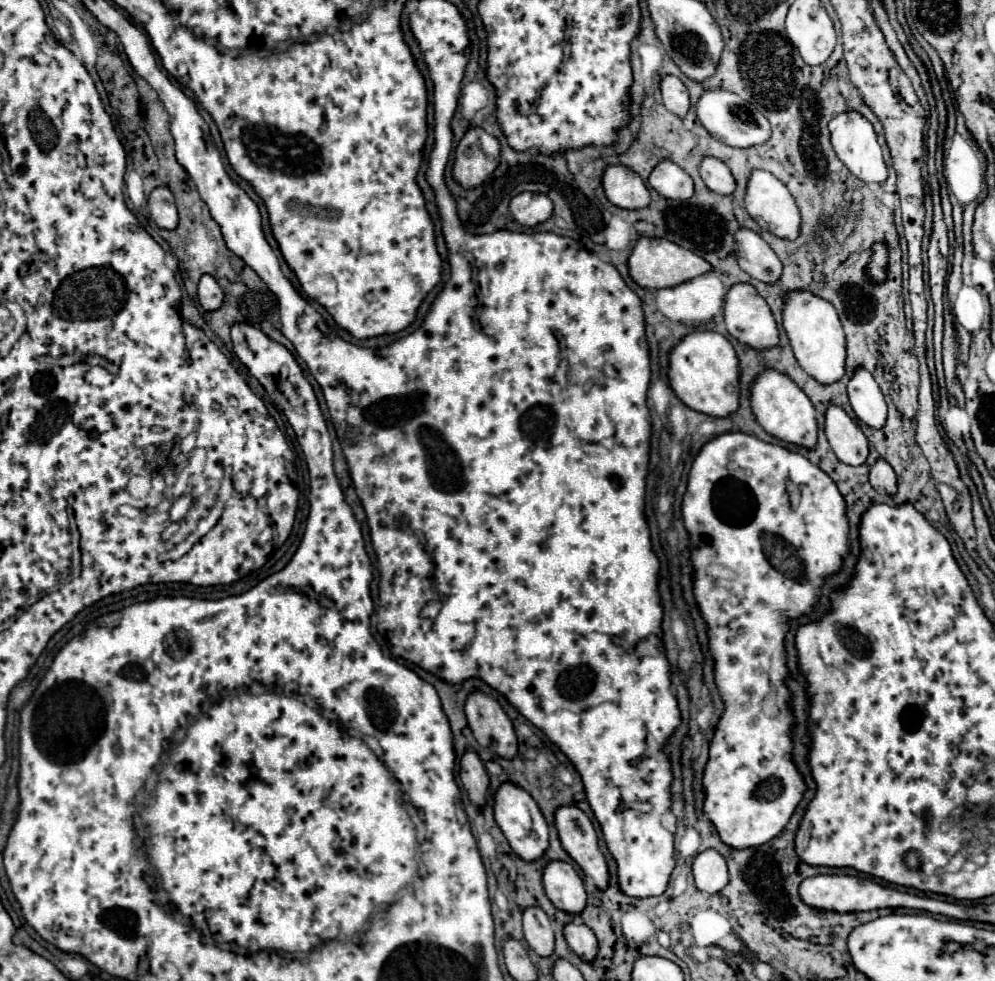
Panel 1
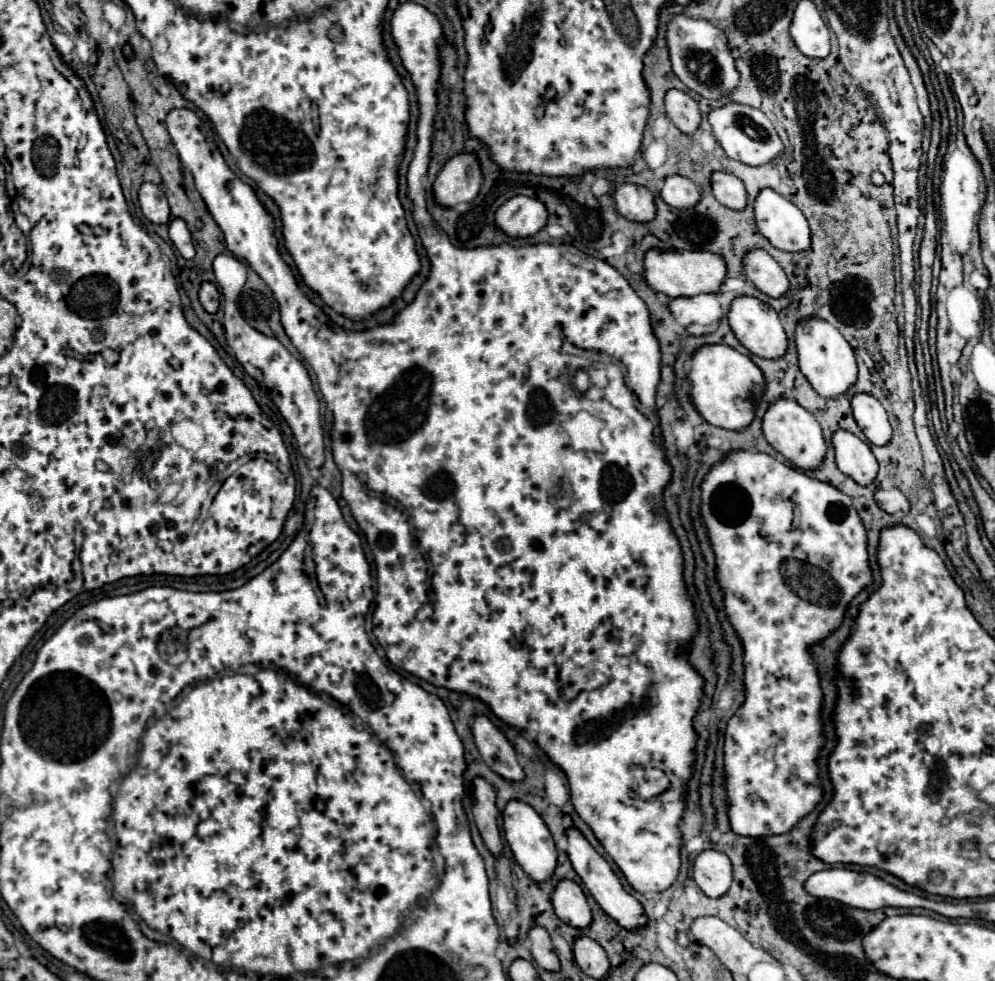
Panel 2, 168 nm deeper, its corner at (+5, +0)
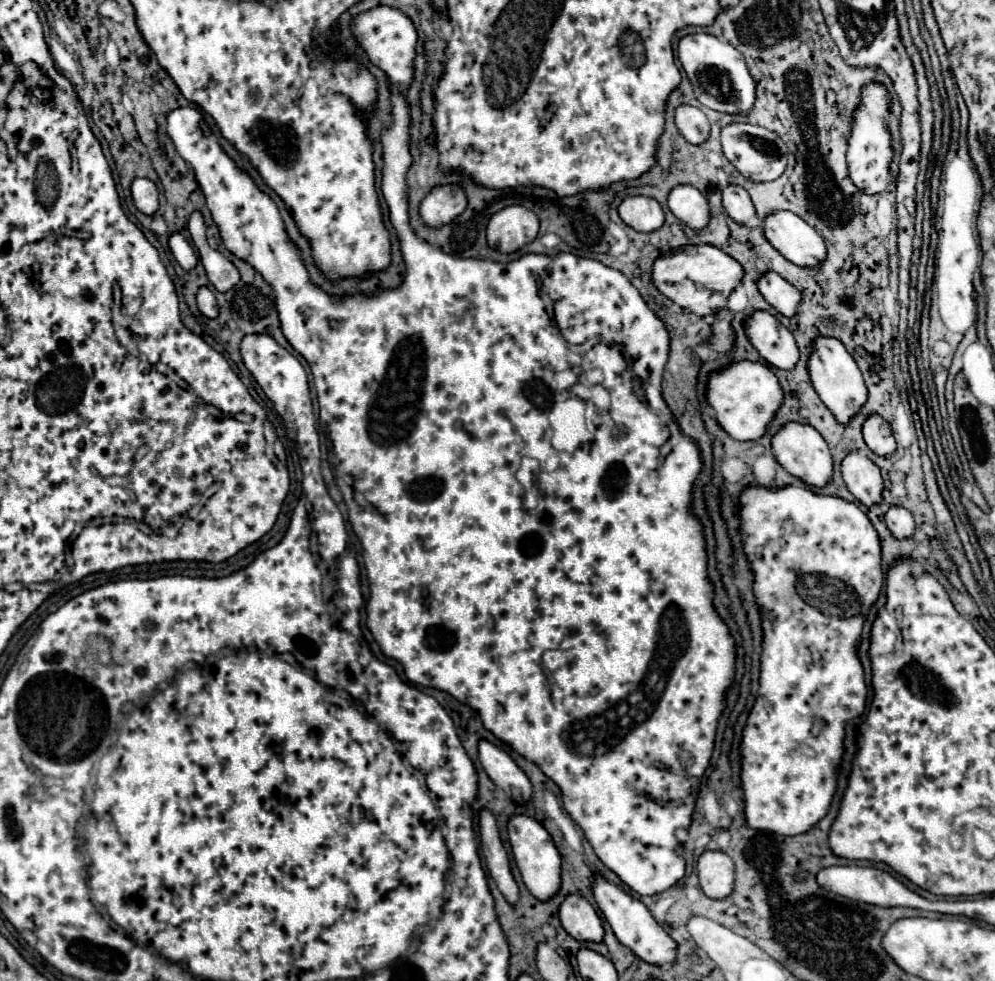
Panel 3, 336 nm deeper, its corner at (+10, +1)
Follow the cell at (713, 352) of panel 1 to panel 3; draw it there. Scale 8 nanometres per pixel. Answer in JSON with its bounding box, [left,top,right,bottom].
[705,361,783,441]

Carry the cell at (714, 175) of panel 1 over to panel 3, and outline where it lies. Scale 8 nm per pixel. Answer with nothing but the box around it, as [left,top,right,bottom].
[721,185,755,223]

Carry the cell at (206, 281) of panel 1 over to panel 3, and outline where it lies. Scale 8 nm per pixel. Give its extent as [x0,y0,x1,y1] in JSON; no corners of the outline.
[197,287,219,319]

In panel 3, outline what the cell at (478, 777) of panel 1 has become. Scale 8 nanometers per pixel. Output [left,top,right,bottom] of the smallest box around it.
[479,809,519,905]

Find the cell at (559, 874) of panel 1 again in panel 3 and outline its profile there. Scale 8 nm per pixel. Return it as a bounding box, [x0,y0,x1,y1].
[559,895,603,941]

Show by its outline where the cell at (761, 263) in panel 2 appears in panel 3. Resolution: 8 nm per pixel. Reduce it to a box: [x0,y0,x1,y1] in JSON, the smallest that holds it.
[757,271,801,317]

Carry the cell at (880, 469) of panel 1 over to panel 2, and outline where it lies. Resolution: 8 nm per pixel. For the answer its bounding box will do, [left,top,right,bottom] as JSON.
[876,488,910,514]

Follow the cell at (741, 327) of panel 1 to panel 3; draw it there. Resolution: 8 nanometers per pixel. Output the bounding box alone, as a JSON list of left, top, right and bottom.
[745,311,799,369]

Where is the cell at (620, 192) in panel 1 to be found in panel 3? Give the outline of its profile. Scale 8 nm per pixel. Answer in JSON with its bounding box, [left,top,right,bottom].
[619,195,663,231]

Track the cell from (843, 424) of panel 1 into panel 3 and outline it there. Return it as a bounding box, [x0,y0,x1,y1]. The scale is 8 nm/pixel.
[841,451,883,505]

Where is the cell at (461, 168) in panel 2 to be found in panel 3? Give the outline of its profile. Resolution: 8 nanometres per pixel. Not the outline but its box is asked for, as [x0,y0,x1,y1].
[421,183,467,227]

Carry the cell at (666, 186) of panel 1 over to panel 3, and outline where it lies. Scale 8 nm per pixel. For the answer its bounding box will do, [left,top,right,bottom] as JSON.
[667,185,709,229]

